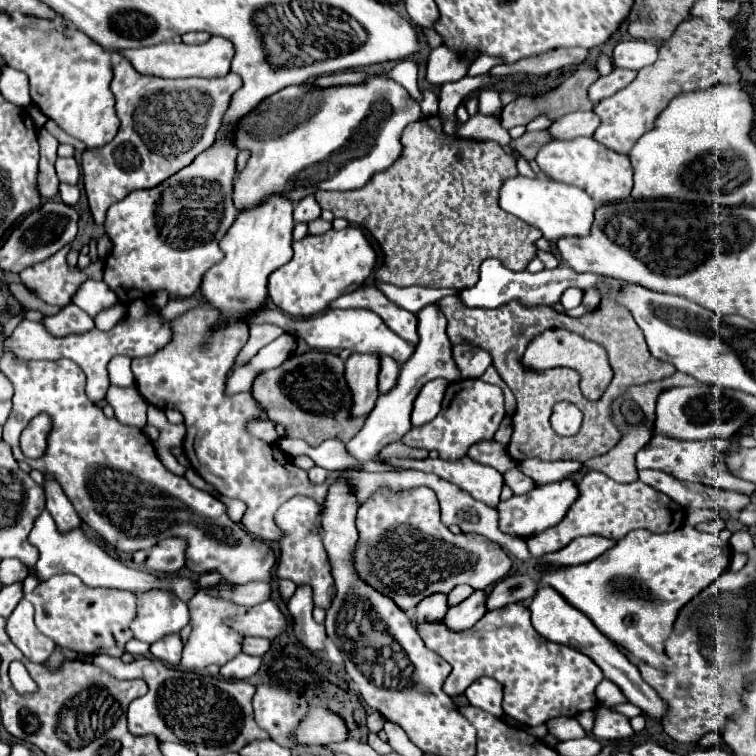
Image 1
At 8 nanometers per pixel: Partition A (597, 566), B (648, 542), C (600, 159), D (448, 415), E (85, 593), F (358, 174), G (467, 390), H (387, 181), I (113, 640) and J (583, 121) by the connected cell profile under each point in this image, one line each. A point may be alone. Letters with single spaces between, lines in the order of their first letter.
A B
C
D G
E I
F
H
J

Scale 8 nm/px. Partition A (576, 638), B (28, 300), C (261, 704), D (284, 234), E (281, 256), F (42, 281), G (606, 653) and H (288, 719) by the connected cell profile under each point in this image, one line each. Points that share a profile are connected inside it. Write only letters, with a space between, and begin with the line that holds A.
A G
B
C H
D E
F

